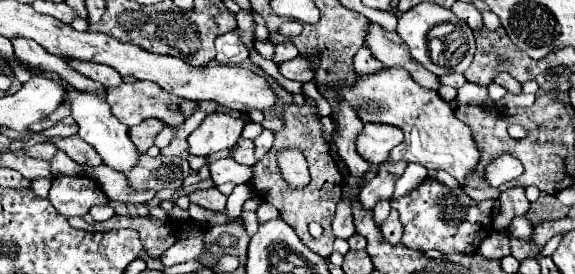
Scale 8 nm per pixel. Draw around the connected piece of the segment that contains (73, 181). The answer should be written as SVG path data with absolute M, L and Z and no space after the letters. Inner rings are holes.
M87 175L53 177L49 201L65 217L71 217L71 215L83 217L89 213L93 205L111 203L111 199L103 191L99 191L99 185Z

